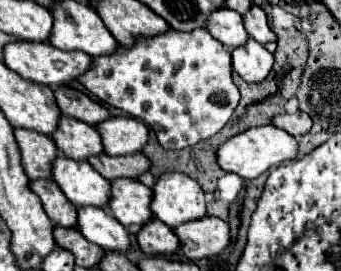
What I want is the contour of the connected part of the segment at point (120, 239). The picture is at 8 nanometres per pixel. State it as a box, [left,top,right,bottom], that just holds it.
[78,208,130,252]

